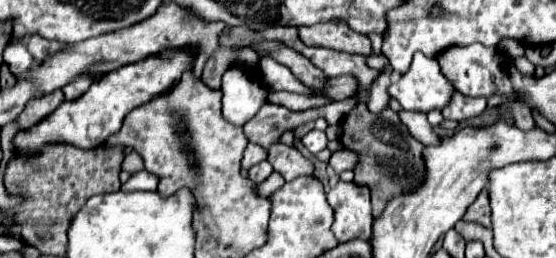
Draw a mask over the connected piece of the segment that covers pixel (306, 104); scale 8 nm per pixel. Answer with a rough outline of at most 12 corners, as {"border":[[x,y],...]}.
{"border":[[272,91],[267,102],[292,111],[327,105],[332,100],[306,97],[287,91]]}

